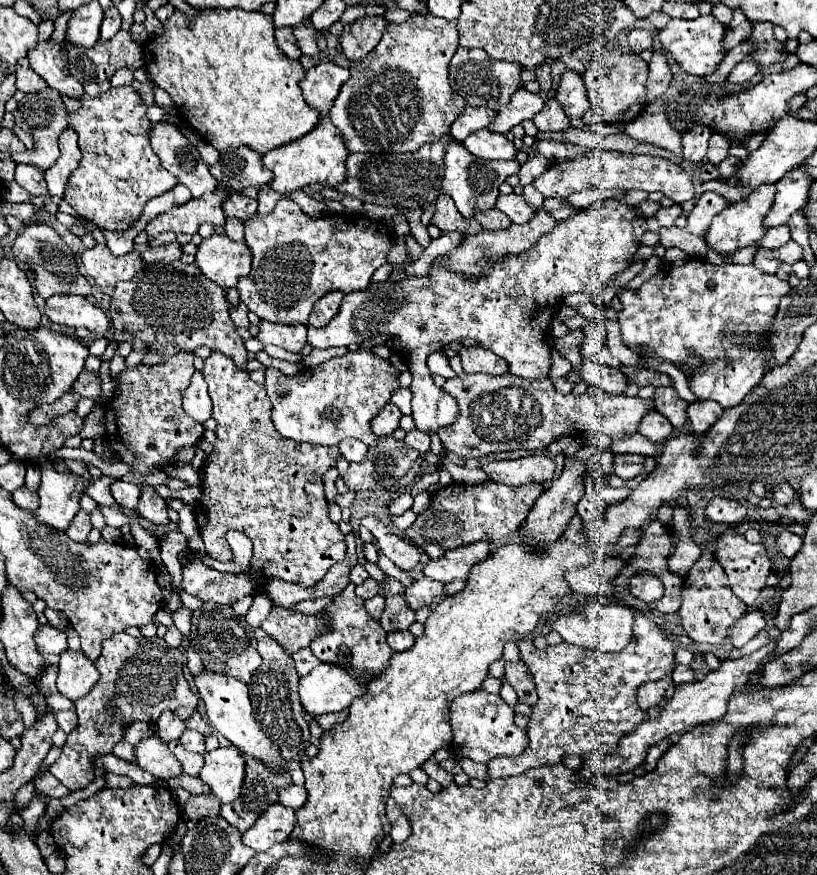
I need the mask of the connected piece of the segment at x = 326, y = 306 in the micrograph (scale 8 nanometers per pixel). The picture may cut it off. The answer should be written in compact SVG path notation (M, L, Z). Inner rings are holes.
M331 292L331 294L325 294L323 298L319 298L319 302L315 302L315 310L309 316L309 322L319 328L325 326L339 312L341 300L343 300L343 294L339 294L339 292Z

